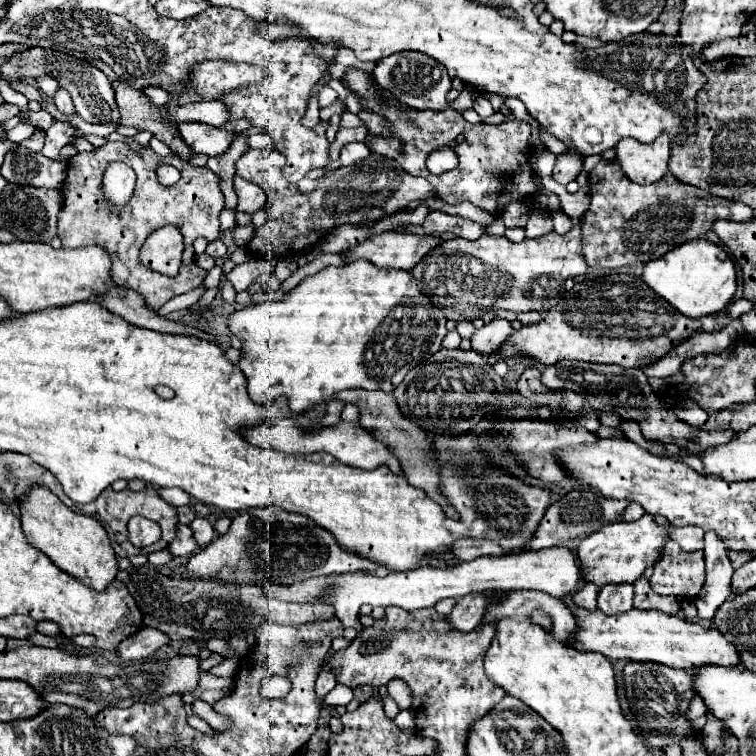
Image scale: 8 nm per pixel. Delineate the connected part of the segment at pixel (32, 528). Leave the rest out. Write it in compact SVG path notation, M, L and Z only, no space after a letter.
M34 486L34 492L26 496L20 504L22 510L22 530L28 542L42 550L60 570L68 572L82 584L102 592L118 574L118 560L108 542L106 530L102 524L86 514L78 514L62 504L58 496L54 496L48 488Z

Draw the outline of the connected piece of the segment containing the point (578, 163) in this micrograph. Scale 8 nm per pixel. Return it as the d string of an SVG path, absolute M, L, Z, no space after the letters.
M568 150L566 154L556 158L552 180L566 186L570 180L574 180L580 174L580 168L582 168L582 156L578 156L578 152L574 150Z

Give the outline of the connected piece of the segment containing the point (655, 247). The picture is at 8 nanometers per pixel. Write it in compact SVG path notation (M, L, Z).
M600 160L590 172L590 210L582 218L582 238L584 238L584 256L590 268L622 268L628 264L646 264L658 256L664 256L668 250L704 236L718 218L748 222L754 218L754 210L742 202L728 202L726 198L712 196L710 192L696 188L678 180L674 174L664 176L664 180L650 186L638 186L632 182L620 168L618 160Z

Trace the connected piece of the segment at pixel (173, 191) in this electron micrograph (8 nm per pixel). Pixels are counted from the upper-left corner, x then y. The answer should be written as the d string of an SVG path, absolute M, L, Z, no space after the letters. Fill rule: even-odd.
M108 142L100 148L94 148L92 152L76 154L70 158L68 176L62 186L62 192L64 192L64 206L58 214L58 236L64 242L64 248L80 248L80 246L92 246L92 244L106 248L110 252L110 256L118 258L118 262L120 262L118 268L112 268L112 280L122 288L132 288L132 290L140 292L146 298L146 304L150 308L158 310L174 296L186 294L204 282L206 270L202 270L196 264L192 242L200 236L204 236L206 240L218 238L218 234L220 234L218 214L224 208L218 178L214 176L214 172L210 172L210 168L196 168L188 162L178 160L176 156L158 156L150 146L142 146L142 152L138 154L126 142ZM110 162L124 162L138 176L134 196L124 206L124 214L110 212L104 202L102 190L100 190L102 174ZM160 162L176 166L182 174L182 178L172 188L158 184L156 166ZM164 224L176 224L180 228L182 236L186 238L184 260L188 260L188 264L182 266L182 270L176 278L154 272L140 262L142 242L146 240L146 236L152 230L156 230Z

